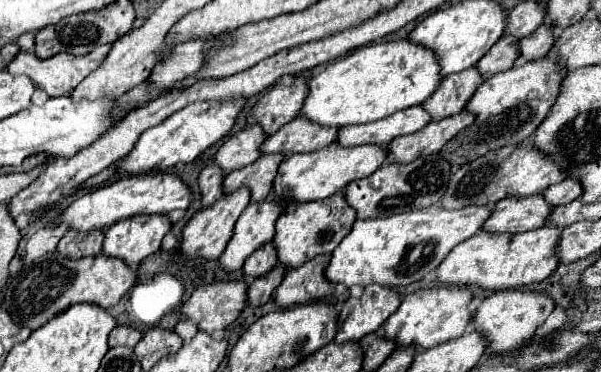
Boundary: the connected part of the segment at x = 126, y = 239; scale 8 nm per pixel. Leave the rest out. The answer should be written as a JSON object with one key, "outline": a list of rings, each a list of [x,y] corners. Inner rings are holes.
{"outline":[[[139,215],[137,219],[115,223],[105,231],[103,255],[119,257],[127,267],[135,269],[145,257],[159,249],[169,229],[171,223],[165,215]]]}

